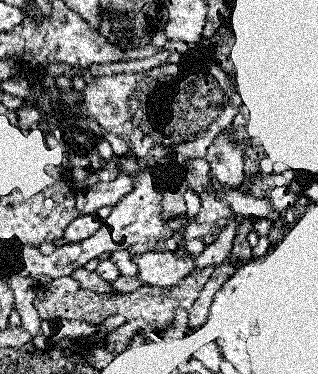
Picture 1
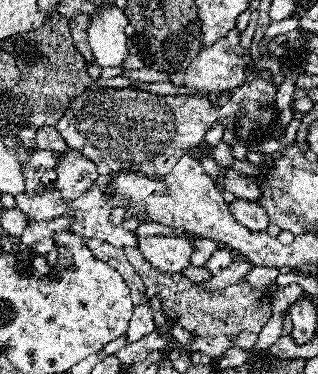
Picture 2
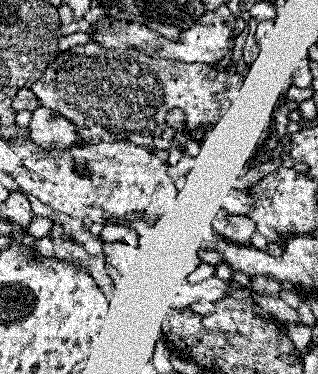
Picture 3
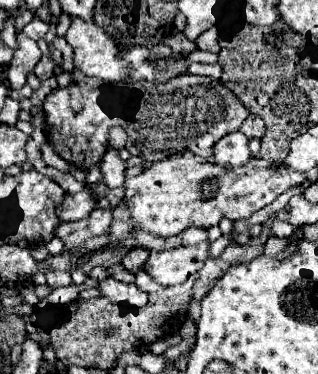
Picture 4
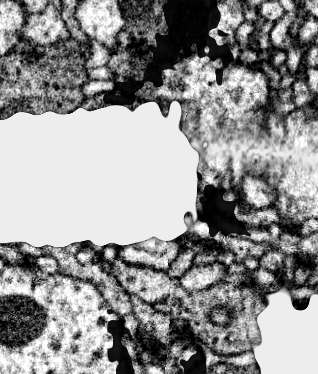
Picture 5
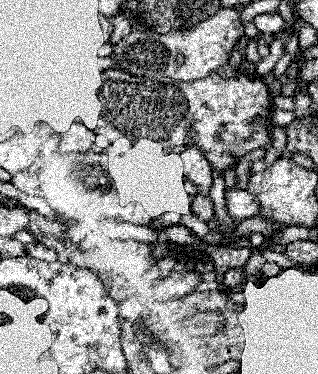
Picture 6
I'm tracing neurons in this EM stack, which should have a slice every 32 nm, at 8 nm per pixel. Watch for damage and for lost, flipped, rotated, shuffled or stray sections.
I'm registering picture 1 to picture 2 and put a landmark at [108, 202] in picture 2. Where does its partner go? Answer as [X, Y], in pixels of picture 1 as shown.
[199, 187]

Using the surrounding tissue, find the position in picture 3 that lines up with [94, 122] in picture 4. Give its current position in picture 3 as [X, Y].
[196, 103]

